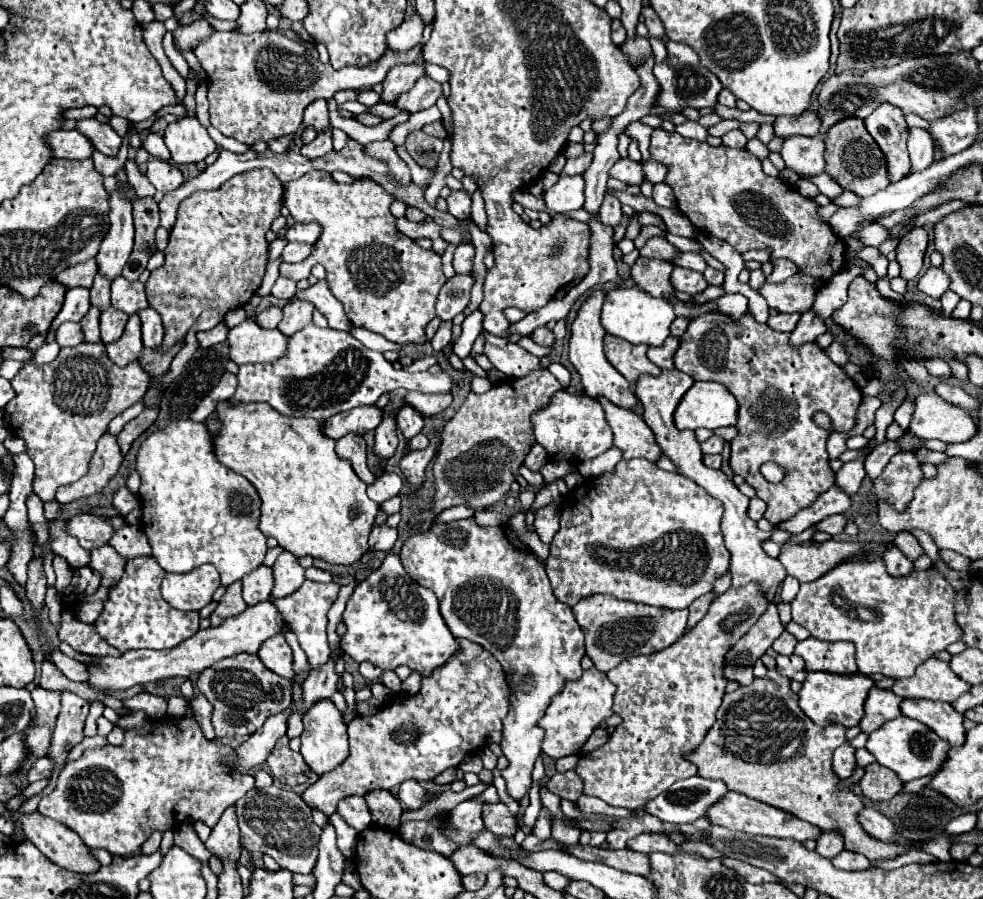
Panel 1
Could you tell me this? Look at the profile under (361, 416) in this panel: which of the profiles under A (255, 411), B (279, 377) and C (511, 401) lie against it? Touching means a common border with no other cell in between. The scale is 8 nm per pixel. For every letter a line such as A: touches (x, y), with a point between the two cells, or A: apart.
A: touches (325, 436)
B: touches (348, 410)
C: apart

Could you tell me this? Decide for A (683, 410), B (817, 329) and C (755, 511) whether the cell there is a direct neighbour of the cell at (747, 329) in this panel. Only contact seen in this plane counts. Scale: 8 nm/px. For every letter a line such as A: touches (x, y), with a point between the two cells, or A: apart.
A: touches (727, 393)
B: touches (799, 344)
C: touches (764, 504)

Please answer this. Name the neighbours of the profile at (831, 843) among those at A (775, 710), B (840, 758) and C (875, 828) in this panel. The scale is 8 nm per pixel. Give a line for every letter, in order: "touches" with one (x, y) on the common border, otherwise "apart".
A: touches (839, 831)
B: apart
C: apart

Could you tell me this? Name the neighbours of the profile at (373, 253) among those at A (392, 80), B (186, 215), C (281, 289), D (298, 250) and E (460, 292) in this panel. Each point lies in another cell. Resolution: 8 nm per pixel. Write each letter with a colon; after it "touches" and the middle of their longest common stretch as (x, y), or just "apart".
A: apart
B: touches (282, 195)
C: touches (288, 278)
D: touches (301, 260)
E: touches (437, 297)

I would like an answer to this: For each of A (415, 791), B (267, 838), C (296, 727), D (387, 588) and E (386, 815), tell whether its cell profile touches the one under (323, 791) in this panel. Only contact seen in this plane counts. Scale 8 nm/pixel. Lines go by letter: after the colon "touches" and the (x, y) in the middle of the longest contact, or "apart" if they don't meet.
A: touches (412, 778)
B: touches (305, 803)
C: apart
D: touches (445, 662)
E: touches (377, 789)

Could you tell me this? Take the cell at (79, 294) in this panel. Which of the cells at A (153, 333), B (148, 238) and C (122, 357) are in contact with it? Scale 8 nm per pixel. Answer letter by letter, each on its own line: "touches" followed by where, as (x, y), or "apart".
A: apart
B: apart
C: apart

